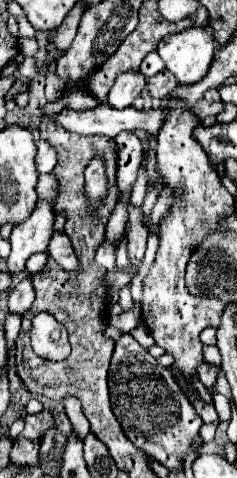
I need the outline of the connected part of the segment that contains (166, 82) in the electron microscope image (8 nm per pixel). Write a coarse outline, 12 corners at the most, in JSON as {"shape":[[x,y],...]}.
{"shape":[[170,70],[146,80],[152,98],[166,98],[178,82]]}

